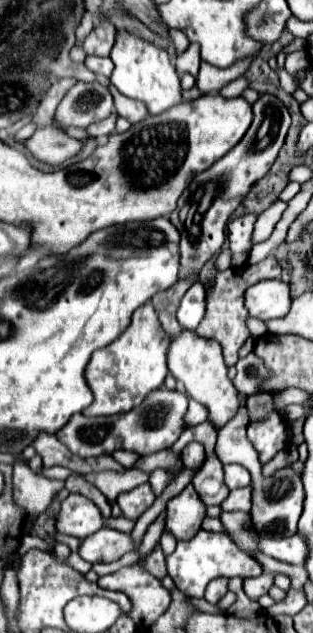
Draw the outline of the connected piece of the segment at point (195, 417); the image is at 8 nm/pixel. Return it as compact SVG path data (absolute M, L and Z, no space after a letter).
M189 398L189 410L185 414L185 422L189 422L189 426L195 426L195 424L207 420L207 416L209 416L207 408L203 404L197 404L193 398Z

